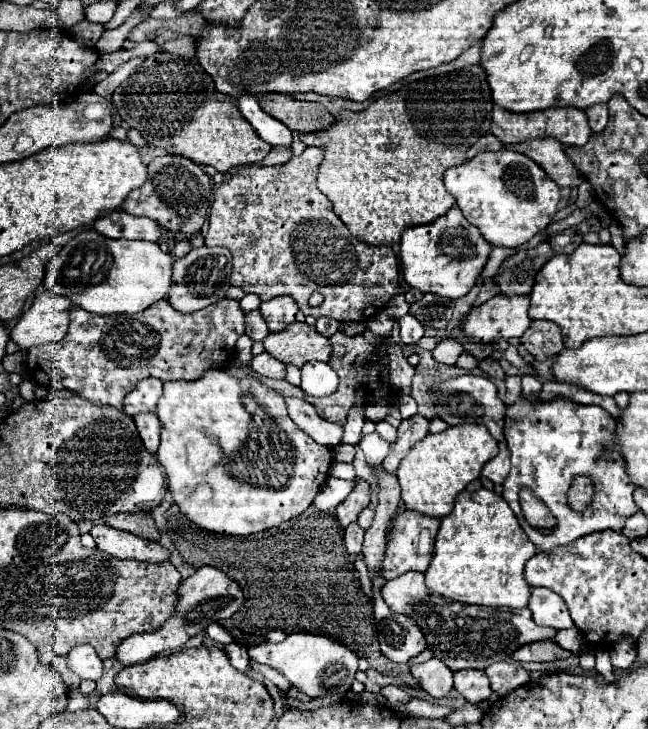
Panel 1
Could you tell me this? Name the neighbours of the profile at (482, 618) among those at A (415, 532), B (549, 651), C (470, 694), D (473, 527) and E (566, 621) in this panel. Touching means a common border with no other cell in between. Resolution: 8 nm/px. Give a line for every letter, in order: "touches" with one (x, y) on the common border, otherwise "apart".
A: touches (406, 572)
B: touches (527, 644)
C: touches (469, 668)
D: touches (468, 602)
E: touches (537, 623)

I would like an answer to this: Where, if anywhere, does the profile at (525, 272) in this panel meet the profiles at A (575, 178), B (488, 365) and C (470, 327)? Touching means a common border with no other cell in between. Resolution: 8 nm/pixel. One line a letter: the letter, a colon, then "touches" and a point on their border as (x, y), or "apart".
A: apart
B: apart
C: touches (514, 295)

